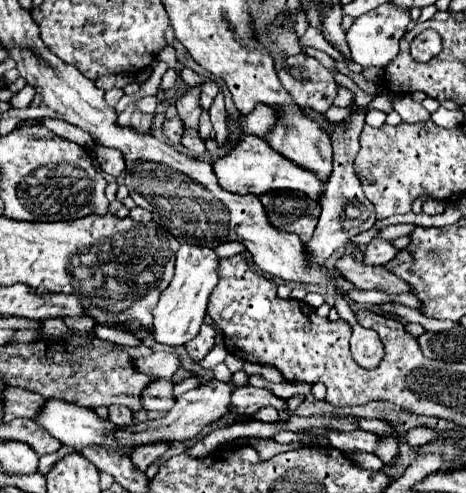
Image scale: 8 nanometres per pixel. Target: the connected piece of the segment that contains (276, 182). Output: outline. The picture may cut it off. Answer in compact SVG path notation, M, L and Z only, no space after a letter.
M241 136L239 144L225 158L219 158L213 164L213 170L219 178L219 184L225 190L231 190L237 194L249 194L249 192L265 194L271 190L299 190L313 200L319 200L325 190L325 184L321 184L321 180L317 180L317 176L313 176L313 172L309 172L307 168L297 168L297 164L293 164L291 160L285 160L285 156L281 156L279 152L273 152L273 148L269 148L269 144L257 136Z

